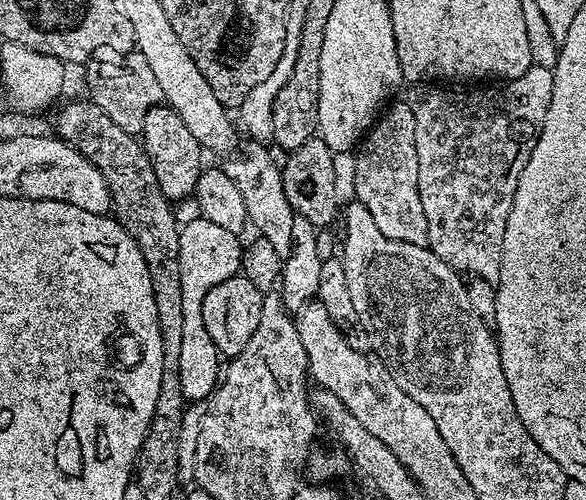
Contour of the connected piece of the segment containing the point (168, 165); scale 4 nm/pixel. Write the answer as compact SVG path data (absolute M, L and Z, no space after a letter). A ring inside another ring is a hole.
M154 105L145 113L141 142L144 151L151 159L153 173L157 173L157 185L169 201L183 199L195 190L195 181L199 176L204 152L197 138L189 133L188 126L181 121L178 113L168 105Z

